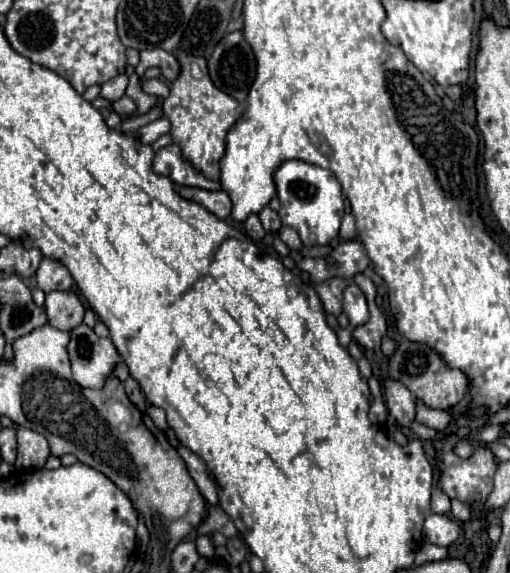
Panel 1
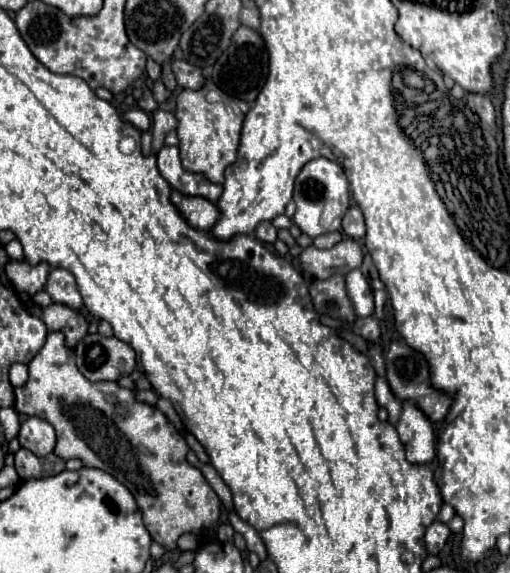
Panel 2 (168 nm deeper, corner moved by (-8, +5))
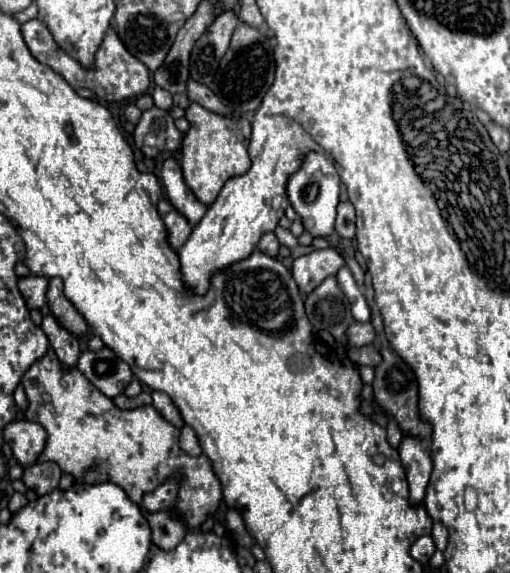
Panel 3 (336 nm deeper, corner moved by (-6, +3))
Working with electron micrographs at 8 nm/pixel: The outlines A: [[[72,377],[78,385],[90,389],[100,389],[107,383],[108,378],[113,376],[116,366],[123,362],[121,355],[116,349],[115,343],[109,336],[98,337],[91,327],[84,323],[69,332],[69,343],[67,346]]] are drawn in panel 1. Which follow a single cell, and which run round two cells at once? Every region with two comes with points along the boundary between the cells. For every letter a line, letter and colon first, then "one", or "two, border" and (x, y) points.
A: one

